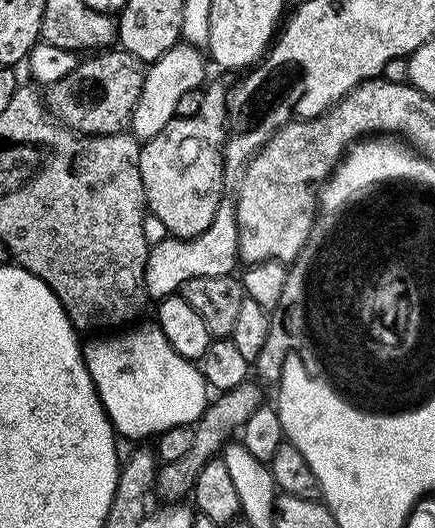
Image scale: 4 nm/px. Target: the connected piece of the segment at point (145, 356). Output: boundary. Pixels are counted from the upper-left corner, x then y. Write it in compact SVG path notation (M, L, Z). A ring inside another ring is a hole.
M149 322L142 328L137 327L126 327L110 335L113 336L110 340L105 337L108 335L101 334L96 338L86 339L83 344L85 365L91 374L91 382L99 394L105 413L113 423L113 431L118 437L125 439L126 436L129 440L137 440L133 442L144 441L141 440L144 436L156 437L180 424L196 424L211 399L210 389L205 383L200 367L194 361L182 358L171 346L171 342L167 342L163 330L158 328L156 323Z

